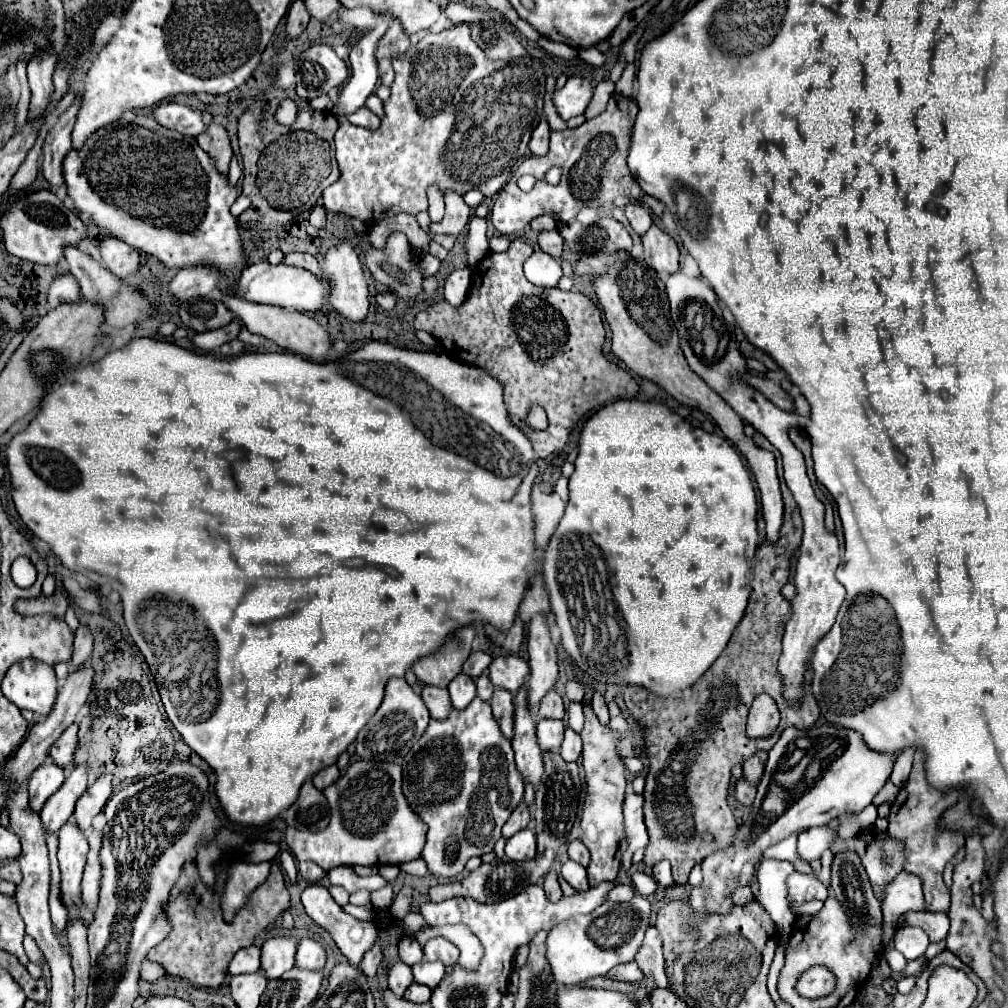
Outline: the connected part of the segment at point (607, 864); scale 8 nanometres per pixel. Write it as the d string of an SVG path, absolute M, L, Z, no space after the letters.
M585 705L585 727L581 731L583 739L583 769L589 785L587 805L583 811L581 827L583 827L583 843L591 853L591 865L586 868L591 887L603 881L615 881L621 865L621 851L627 847L623 833L623 797L625 797L625 765L617 751L617 733L609 727L603 727L595 717L591 705Z

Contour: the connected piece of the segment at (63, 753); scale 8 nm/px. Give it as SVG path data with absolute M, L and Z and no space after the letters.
M77 723L69 725L69 729L65 729L61 737L51 745L49 757L55 765L67 767L73 761L75 751L77 751Z

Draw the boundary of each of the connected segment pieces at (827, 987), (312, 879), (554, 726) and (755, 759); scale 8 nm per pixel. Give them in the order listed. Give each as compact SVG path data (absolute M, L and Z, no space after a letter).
M811 967L799 977L797 983L797 991L803 993L805 997L823 997L825 993L833 991L833 987L835 987L835 977L825 967Z
M299 861L297 869L299 869L301 877L307 879L309 883L319 883L325 877L325 871L319 869L319 865L315 865L313 861Z
M541 719L537 723L537 743L541 751L559 751L563 743L563 731L565 731L563 721Z
M759 751L751 759L747 759L747 763L743 763L745 779L749 783L759 783L761 775L763 775L763 769L765 769L765 763L767 763L767 753L765 751Z

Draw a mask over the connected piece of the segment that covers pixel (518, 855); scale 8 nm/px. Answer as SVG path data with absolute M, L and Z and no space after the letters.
M531 829L515 833L511 839L507 839L505 855L511 861L529 861L531 857L535 857L535 833Z

